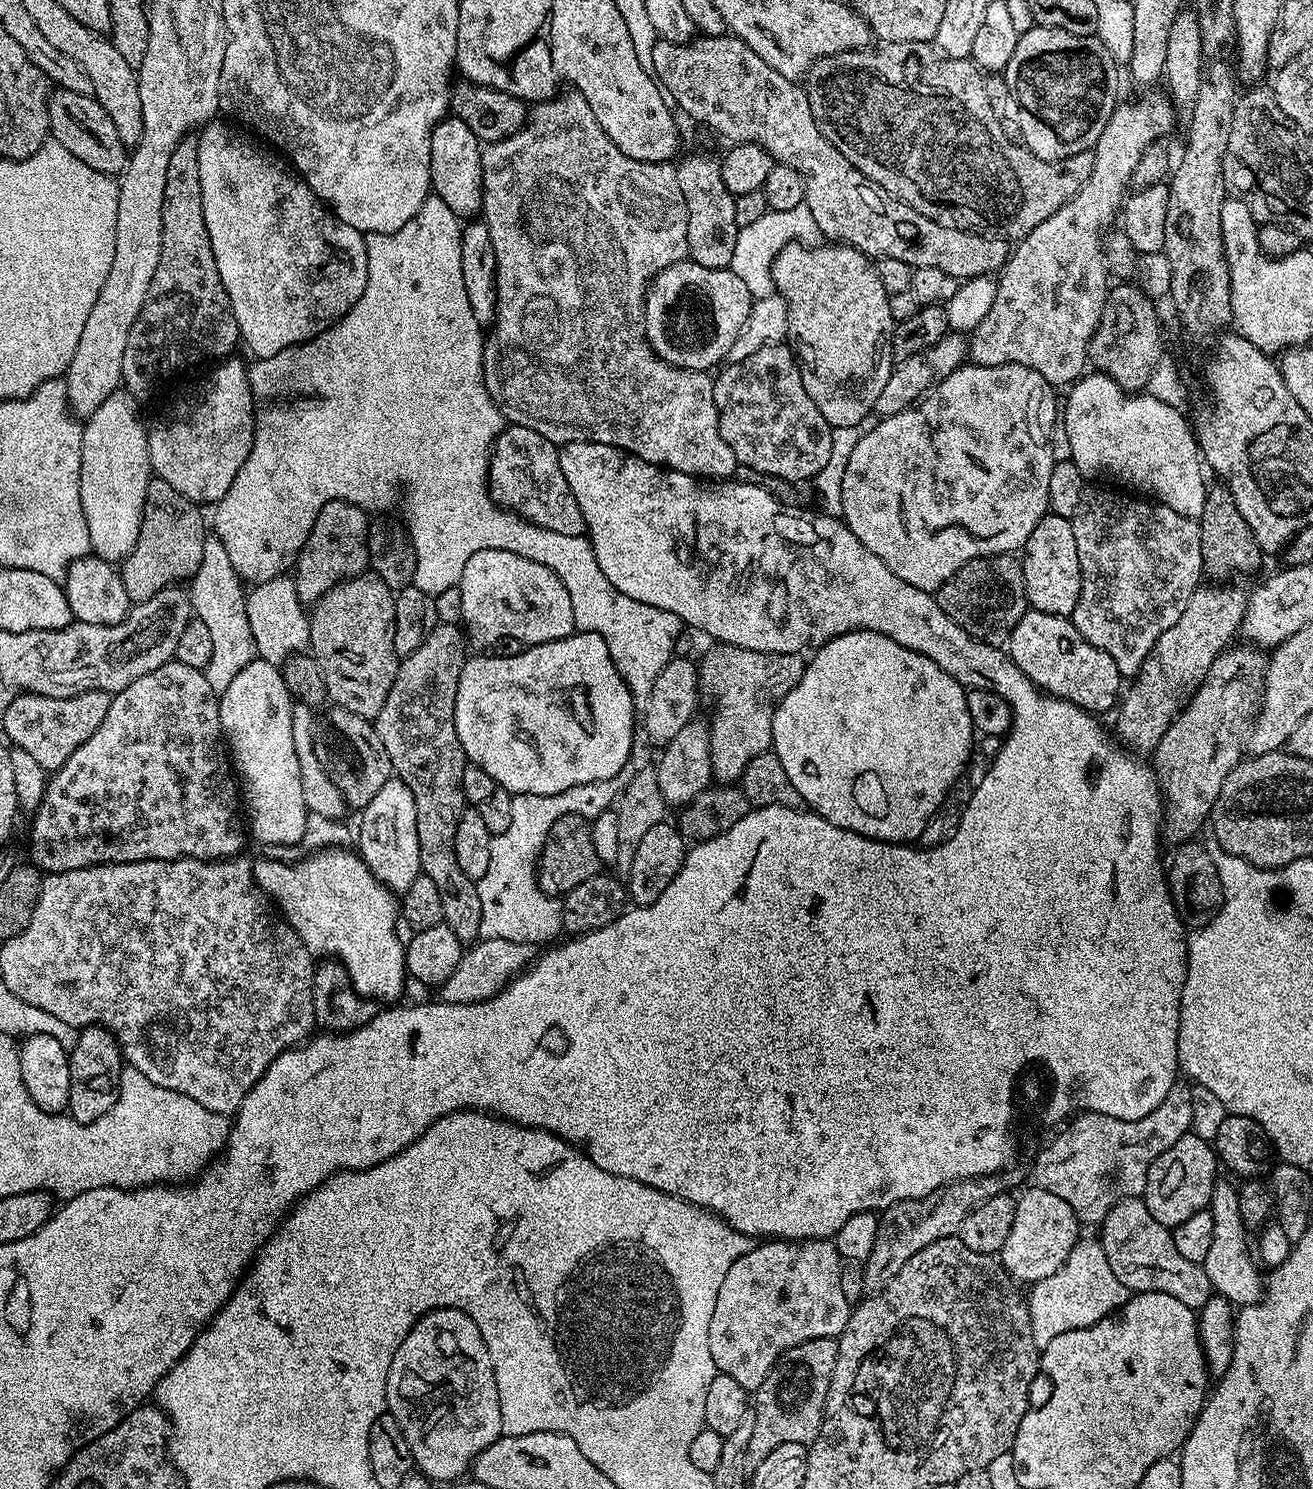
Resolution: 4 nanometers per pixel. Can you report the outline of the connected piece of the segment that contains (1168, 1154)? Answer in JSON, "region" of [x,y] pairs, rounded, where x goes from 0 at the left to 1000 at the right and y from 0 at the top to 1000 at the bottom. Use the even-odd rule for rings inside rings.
{"region":[[[906,759],[891,772],[885,772],[873,788],[871,807],[879,819],[885,821],[890,826],[896,825],[903,818],[918,813],[923,807],[923,800],[928,792],[928,777],[921,766],[912,764]]]}

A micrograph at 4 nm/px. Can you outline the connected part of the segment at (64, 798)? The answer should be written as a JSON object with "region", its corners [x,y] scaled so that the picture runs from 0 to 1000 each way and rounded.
{"region":[[[133,442],[127,446],[120,447],[120,450],[114,450],[114,453],[108,453],[108,455],[102,455],[99,461],[88,465],[84,471],[84,477],[81,477],[81,482],[78,482],[78,488],[50,509],[47,515],[39,519],[37,527],[34,529],[32,539],[27,542],[24,551],[24,562],[21,564],[21,572],[24,580],[31,586],[50,586],[50,584],[62,584],[72,580],[95,580],[106,578],[169,578],[176,576],[184,572],[187,564],[187,559],[184,555],[184,535],[181,531],[181,524],[178,520],[177,514],[173,504],[169,504],[169,492],[168,491],[168,468],[157,458],[155,451],[148,447],[139,447]]]}

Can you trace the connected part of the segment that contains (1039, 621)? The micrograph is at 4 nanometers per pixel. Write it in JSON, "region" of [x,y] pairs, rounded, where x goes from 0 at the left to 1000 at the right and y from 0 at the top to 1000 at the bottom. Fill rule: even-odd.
{"region":[[[783,410],[772,422],[766,437],[771,444],[799,467],[820,473],[832,480],[846,479],[855,467],[855,455],[848,442],[827,431],[813,414]]]}

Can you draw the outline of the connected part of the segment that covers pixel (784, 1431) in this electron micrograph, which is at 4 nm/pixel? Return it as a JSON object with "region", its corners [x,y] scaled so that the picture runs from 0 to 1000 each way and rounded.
{"region":[[[633,897],[611,901],[591,913],[580,931],[574,934],[574,942],[571,946],[574,950],[574,963],[571,963],[571,968],[567,974],[565,983],[567,987],[577,986],[580,979],[599,968],[613,971],[618,969],[628,952],[628,942],[637,913],[638,904]]]}

